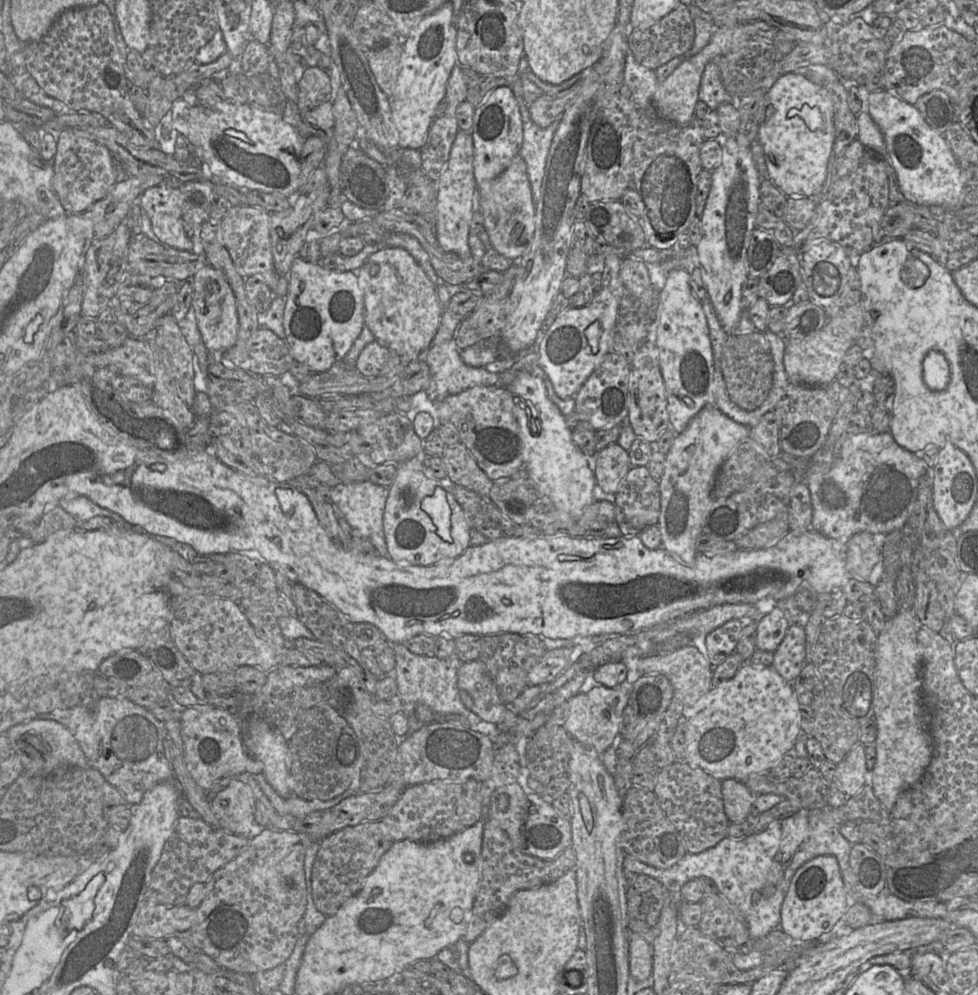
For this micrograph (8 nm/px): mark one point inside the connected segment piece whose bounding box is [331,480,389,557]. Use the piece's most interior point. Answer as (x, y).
(362, 504)

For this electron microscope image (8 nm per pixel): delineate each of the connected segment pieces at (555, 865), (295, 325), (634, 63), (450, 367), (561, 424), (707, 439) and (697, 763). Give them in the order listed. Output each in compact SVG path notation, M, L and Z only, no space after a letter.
M484 821L481 857L481 879L474 899L471 918L461 939L468 943L476 940L503 912L513 894L520 890L534 889L556 881L569 870L574 870L576 856L569 846L553 859L540 859L521 852L496 822Z
M296 257L287 275L288 290L285 296L283 326L285 341L296 362L305 364L313 373L328 371L345 356L365 326L365 306L362 290L355 272L337 272L319 263L311 263Z
M628 49L625 67L624 83L631 90L632 99L639 107L650 107L658 87L658 79L654 70L641 65Z
M455 341L430 346L423 354L428 364L431 377L436 381L437 400L458 394L473 386L494 386L498 374L485 367L472 367L464 363Z
M520 372L506 387L517 397L523 466L536 483L536 489L541 496L547 496L557 510L565 512L572 518L579 518L584 513L584 509L596 501L593 494L596 480L594 472L589 466L589 458L573 442L571 429L565 423L565 416L549 399L542 378L529 372Z
M715 405L712 406L706 406L704 407L687 425L687 427L681 432L676 433L676 437L668 451L668 453L665 455L665 467L664 472L659 482L659 489L660 489L660 499L661 499L661 508L660 508L660 515L657 522L657 526L661 533L662 538L662 547L666 551L668 551L673 558L679 562L682 565L690 566L692 567L694 564L694 561L696 559L696 556L699 554L702 554L702 552L697 552L696 549L696 540L699 535L702 534L702 527L704 525L704 522L706 520L706 517L709 513L709 510L711 508L711 503L713 501L712 497L712 490L714 487L715 479L717 476L717 473L723 464L723 462L726 460L726 458L729 456L729 454L734 450L734 448L742 441L750 439L750 427L736 423L731 418L729 418L727 415L722 413Z
M745 662L733 678L721 682L717 686L713 686L712 689L703 695L692 707L688 708L684 705L682 716L686 718L684 731L686 755L684 762L692 768L702 769L707 774L721 781L725 779L736 779L740 781L747 779L752 774L766 774L766 772L769 772L776 766L794 747L797 737L802 732L799 703L792 684L786 682L772 666L753 665L749 662Z

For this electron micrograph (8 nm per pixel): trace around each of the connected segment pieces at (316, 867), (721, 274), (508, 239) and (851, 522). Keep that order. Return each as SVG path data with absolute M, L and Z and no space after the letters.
M382 821L365 822L345 827L322 839L312 867L312 896L316 908L326 916L334 915L349 898L362 889L368 875L376 868L381 857L393 843Z
M720 135L713 140L722 145L722 162L712 171L712 184L704 211L697 216L701 222L702 236L695 247L708 297L722 327L727 333L732 333L742 313L742 286L748 278L748 248L756 228L762 176L750 148L741 146L736 137Z
M516 157L491 183L480 186L478 208L483 215L484 227L491 244L496 251L515 261L530 249L535 231L536 202L533 198L527 166L522 157Z
M875 431L860 433L860 434L846 434L840 451L840 456L833 462L831 466L810 465L806 468L804 473L804 479L799 481L805 481L811 496L812 503L812 521L811 529L821 533L830 540L832 540L839 550L845 551L845 546L848 540L855 534L860 532L869 532L873 534L889 534L895 530L901 529L908 518L911 516L915 509L915 501L917 497L917 488L919 480L932 468L929 467L924 460L922 460L916 453L910 452L903 447L899 446L893 439L890 432L878 433Z

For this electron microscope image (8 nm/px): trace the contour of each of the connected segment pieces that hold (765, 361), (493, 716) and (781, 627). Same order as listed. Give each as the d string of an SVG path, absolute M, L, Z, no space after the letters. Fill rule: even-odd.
M764 332L728 334L721 358L722 375L731 400L740 408L752 411L762 405L773 382L774 361Z
M474 660L461 664L457 673L460 698L486 725L496 725L506 712L498 688L485 665Z
M776 607L758 621L756 649L774 653L783 641L791 623L783 610Z

